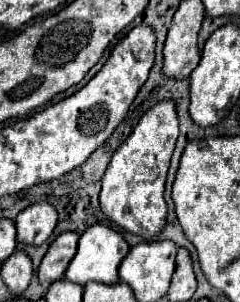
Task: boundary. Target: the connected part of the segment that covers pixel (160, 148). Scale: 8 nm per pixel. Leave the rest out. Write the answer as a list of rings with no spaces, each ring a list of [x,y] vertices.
[[[161,102],[149,108],[141,116],[131,136],[117,148],[101,180],[103,184],[99,194],[101,212],[113,224],[145,240],[155,240],[161,234],[167,216],[163,190],[165,190],[165,178],[177,136],[179,136],[179,120],[175,112],[175,104]]]

